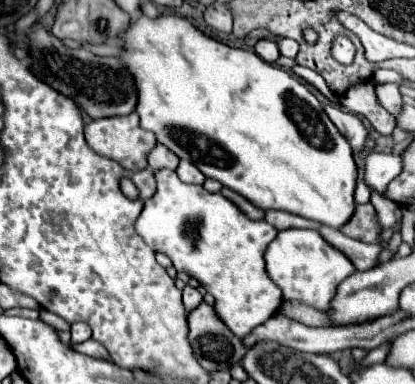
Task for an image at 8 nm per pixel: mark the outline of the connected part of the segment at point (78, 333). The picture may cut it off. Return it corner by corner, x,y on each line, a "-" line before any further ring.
74,323
72,325
72,341
74,343
86,341
86,339
90,339
90,335
92,335
92,331
90,331
90,327
86,323

